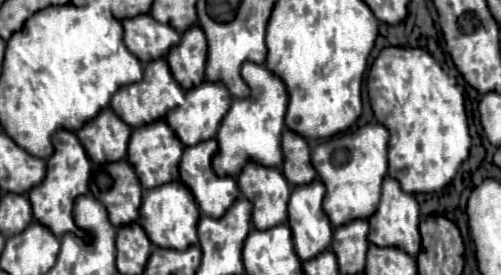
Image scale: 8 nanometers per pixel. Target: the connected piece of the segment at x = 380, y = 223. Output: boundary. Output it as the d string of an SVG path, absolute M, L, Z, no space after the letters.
M384 177L382 181L382 197L380 197L380 205L376 209L376 213L368 219L370 223L370 233L368 233L368 241L378 245L378 247L398 247L406 253L410 253L412 257L418 255L420 251L420 231L418 231L418 215L420 215L420 207L416 203L416 199L408 193L404 193L398 185L396 179L392 177Z

